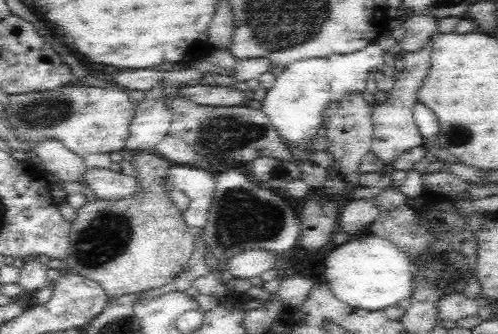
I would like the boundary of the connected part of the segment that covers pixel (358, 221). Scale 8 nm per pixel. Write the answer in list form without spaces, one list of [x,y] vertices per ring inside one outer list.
[[[350,199],[340,211],[338,230],[345,230],[345,233],[353,236],[363,236],[368,233],[369,227],[381,211],[382,209],[370,199]]]

